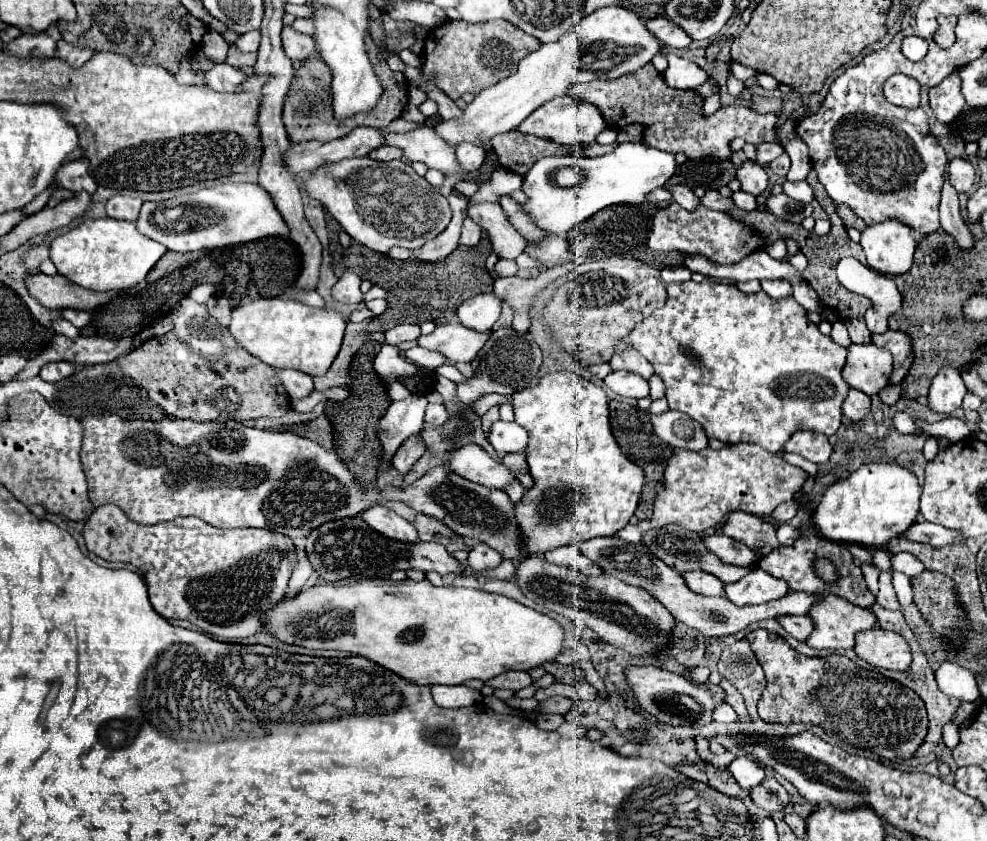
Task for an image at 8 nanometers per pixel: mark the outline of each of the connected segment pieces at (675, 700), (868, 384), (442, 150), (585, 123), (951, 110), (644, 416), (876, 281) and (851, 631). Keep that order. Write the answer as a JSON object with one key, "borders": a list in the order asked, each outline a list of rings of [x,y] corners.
{"borders":[[[[643,665],[643,667],[629,667],[627,669],[627,681],[637,697],[637,701],[641,701],[643,709],[655,717],[659,717],[659,721],[667,723],[667,725],[683,725],[683,727],[703,727],[707,723],[713,721],[713,711],[727,703],[727,693],[719,687],[719,685],[711,685],[711,683],[695,683],[689,681],[677,673],[671,673],[667,669],[661,667],[651,667],[651,665]]],[[[851,345],[849,363],[845,365],[845,381],[867,395],[879,395],[889,385],[893,371],[893,357],[877,345]]],[[[423,125],[409,133],[389,133],[389,145],[403,149],[409,161],[421,161],[443,175],[455,175],[459,181],[475,181],[471,173],[461,169],[455,147],[443,141],[433,127]]],[[[565,95],[553,101],[547,101],[545,105],[541,105],[541,109],[535,109],[535,113],[531,113],[517,129],[521,133],[531,133],[535,137],[551,139],[561,145],[579,145],[579,143],[593,141],[605,127],[607,127],[605,117],[593,103]]],[[[957,71],[929,89],[929,103],[937,121],[945,127],[951,127],[961,117],[965,97],[961,95],[961,77]]],[[[611,401],[609,403],[609,409],[611,409],[611,425],[613,425],[613,435],[617,437],[621,449],[625,449],[625,455],[627,457],[633,457],[633,461],[637,461],[637,465],[641,465],[645,469],[645,475],[647,475],[647,483],[645,483],[645,493],[641,497],[641,505],[637,507],[637,517],[639,519],[651,519],[653,517],[653,501],[655,501],[655,495],[661,491],[659,485],[663,485],[663,469],[667,467],[667,461],[671,459],[671,455],[675,453],[671,445],[667,445],[665,441],[661,441],[655,431],[653,431],[653,425],[649,421],[649,413],[635,407],[635,405],[629,405],[629,403],[619,403],[619,401]]],[[[843,257],[839,261],[837,279],[845,289],[861,293],[875,303],[867,309],[865,323],[871,333],[885,333],[889,329],[887,317],[895,311],[893,303],[901,303],[901,295],[893,279],[869,269],[855,257]]],[[[819,593],[819,595],[821,595],[819,605],[809,611],[809,617],[817,625],[817,629],[813,631],[813,637],[809,637],[807,645],[815,647],[815,649],[853,649],[855,647],[855,635],[859,631],[879,627],[879,619],[871,609],[857,607],[857,605],[849,603],[847,599],[837,597],[837,595],[827,595],[827,593]]]]}

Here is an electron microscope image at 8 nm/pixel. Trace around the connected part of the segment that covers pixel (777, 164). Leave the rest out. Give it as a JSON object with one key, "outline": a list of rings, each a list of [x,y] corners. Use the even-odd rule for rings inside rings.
{"outline":[[[787,153],[779,155],[775,161],[769,163],[769,169],[771,169],[773,173],[777,173],[779,177],[785,177],[787,171],[789,171],[789,155],[787,155]]]}

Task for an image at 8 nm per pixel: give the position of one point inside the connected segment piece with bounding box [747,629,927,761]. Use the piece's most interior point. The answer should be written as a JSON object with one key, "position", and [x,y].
{"position":[877,714]}

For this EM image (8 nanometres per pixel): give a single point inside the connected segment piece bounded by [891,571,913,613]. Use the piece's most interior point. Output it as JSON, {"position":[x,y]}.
{"position":[901,582]}

